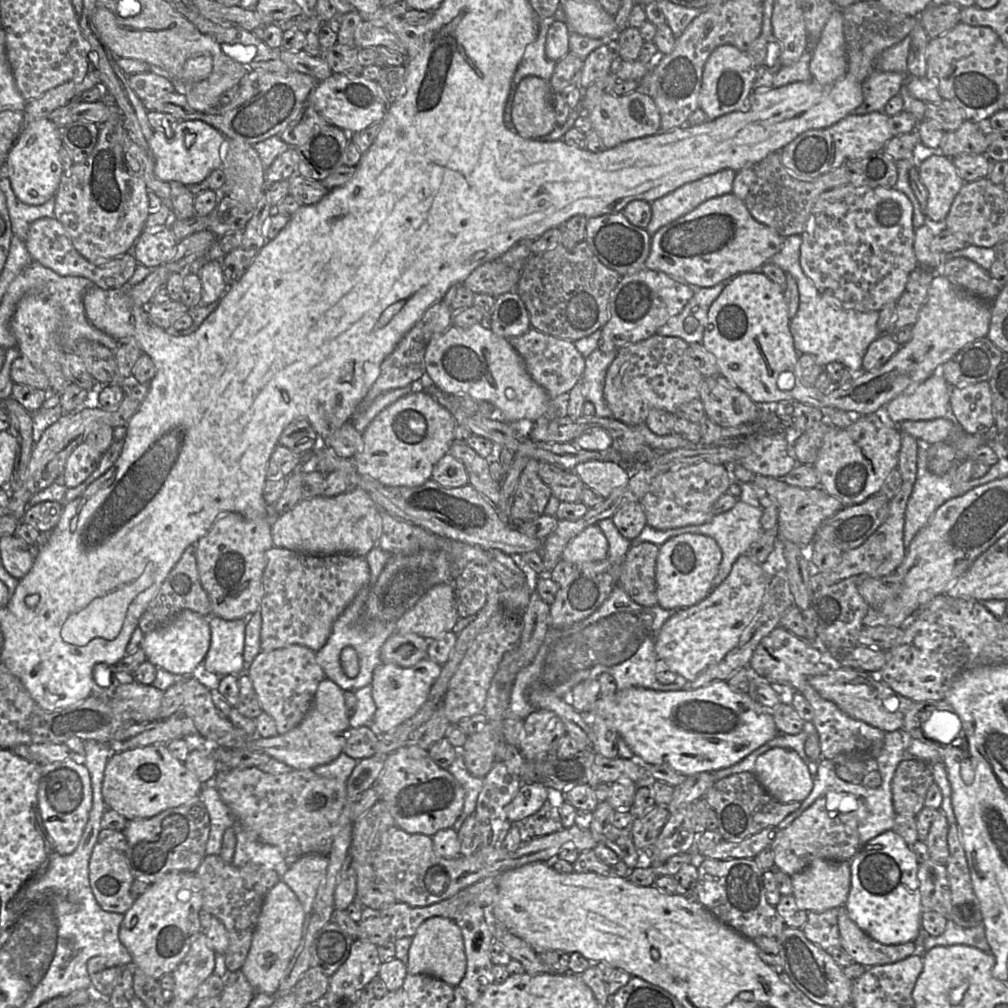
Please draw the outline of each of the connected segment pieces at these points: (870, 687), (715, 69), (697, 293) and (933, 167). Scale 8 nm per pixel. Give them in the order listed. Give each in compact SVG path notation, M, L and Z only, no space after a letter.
M840 667L812 677L810 684L824 699L835 703L851 718L866 722L885 733L902 730L904 716L912 708L914 701L895 692L876 674L878 673Z
M732 45L717 47L706 62L703 71L701 90L698 98L699 108L714 120L730 112L741 110L748 102L757 76L757 67L746 52Z
M720 282L707 288L694 288L694 294L683 310L658 328L657 334L679 337L688 344L701 343L709 308L727 282Z
M939 152L932 153L923 160L918 171L920 181L928 194L925 209L927 223L942 225L954 198L965 182L958 175L952 159Z

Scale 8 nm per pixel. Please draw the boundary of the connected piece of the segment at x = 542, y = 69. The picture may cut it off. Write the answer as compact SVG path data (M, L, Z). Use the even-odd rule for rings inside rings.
M539 19L537 38L526 47L523 57L513 76L503 119L506 128L514 133L517 133L517 131L512 122L511 110L518 84L528 76L537 76L549 82L554 72L557 62L549 59L545 54L547 33L553 21L554 19Z

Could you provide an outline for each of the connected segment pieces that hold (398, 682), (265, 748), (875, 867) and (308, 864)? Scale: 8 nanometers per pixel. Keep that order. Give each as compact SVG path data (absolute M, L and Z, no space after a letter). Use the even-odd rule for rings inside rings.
M428 657L411 667L381 662L373 671L372 697L376 705L371 729L378 736L413 717L426 702L442 666Z
M324 678L318 685L312 707L296 727L285 734L270 738L260 738L256 736L246 743L245 748L239 749L266 753L272 759L289 765L293 769L314 769L317 766L332 762L343 752L346 732L350 728L349 719L350 718L346 713L343 690L340 689L333 681Z
M892 829L869 840L850 860L850 890L844 904L848 917L881 944L913 942L921 931L918 866L911 847Z
M310 853L288 866L281 880L295 893L306 914L309 914L318 888L326 876L328 857Z

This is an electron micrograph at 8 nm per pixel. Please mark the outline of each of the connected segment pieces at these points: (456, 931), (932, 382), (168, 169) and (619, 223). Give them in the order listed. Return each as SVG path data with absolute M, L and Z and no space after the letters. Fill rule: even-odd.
M434 916L416 930L408 951L407 972L435 977L457 987L466 971L466 956L461 930L453 919Z
M933 374L924 382L885 405L886 415L895 423L906 420L944 418L950 406L951 387L943 376Z
M202 120L179 121L173 125L172 138L168 138L163 131L154 131L149 146L155 160L155 174L160 180L176 181L185 186L202 184L213 170L222 167L222 148L225 147L226 142L227 138L219 130Z
M622 211L587 218L585 241L602 264L622 277L645 268L651 247L647 230L630 223Z

